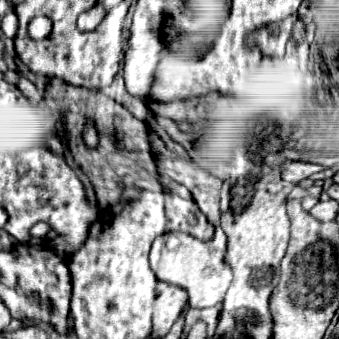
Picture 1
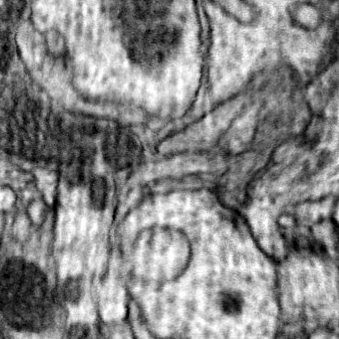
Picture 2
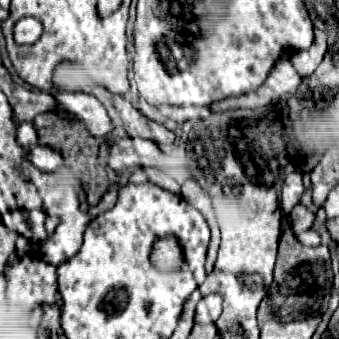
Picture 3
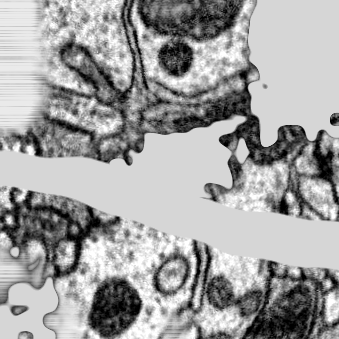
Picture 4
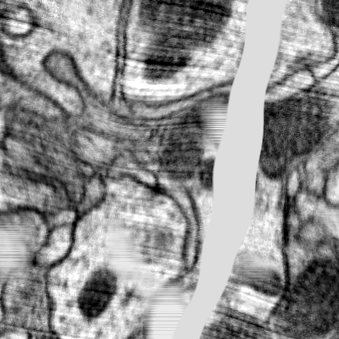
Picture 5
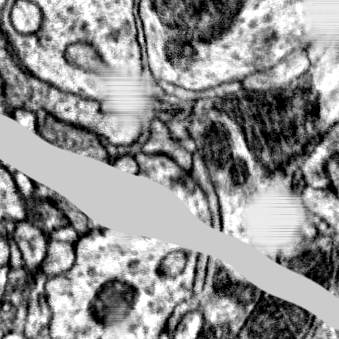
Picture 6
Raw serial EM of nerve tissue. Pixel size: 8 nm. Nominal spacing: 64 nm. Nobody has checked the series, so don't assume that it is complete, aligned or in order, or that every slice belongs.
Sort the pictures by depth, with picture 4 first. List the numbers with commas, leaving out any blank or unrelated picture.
4, 6, 5, 3, 2, 1

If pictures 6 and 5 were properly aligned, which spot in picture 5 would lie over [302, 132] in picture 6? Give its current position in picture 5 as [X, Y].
[303, 133]

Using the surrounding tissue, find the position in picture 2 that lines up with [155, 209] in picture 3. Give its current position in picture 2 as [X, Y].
[178, 208]

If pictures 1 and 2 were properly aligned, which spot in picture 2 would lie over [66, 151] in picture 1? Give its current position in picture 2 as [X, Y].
[266, 155]

